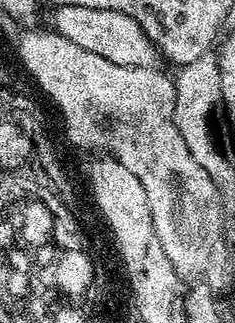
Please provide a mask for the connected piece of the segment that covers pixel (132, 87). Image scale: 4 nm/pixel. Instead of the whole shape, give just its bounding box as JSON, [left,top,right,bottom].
[19,31,197,191]

